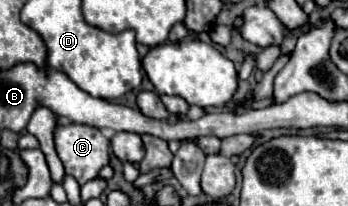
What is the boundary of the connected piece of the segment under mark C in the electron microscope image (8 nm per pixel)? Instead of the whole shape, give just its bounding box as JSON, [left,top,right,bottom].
[55,123,109,186]

